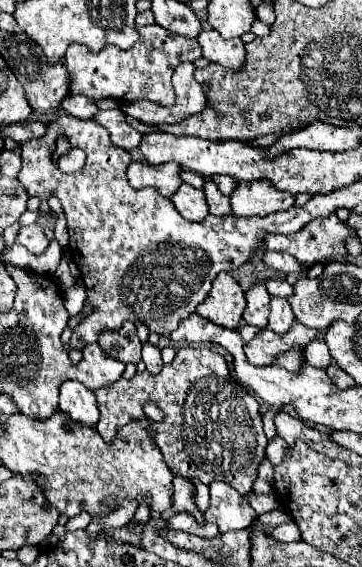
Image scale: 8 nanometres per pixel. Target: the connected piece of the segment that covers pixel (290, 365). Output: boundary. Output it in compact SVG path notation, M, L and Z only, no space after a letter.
M293 346L291 350L275 356L273 360L273 366L279 366L279 368L285 368L287 372L293 372L293 374L299 374L301 366L305 364L305 354L303 354L303 348L301 346Z

